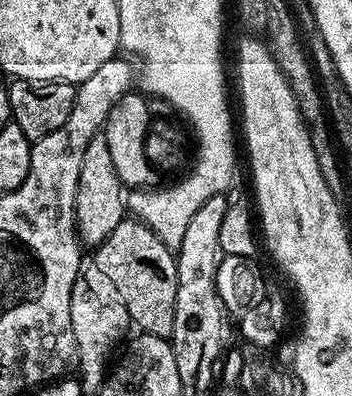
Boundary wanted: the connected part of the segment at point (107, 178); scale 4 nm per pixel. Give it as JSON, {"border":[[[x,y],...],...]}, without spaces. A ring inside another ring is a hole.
{"border":[[[104,134],[91,137],[91,145],[87,145],[83,153],[83,165],[79,168],[79,189],[75,193],[75,217],[77,237],[89,249],[96,249],[103,240],[111,237],[115,225],[127,218],[127,195],[119,181],[119,173],[115,173],[115,161],[111,161]]]}

